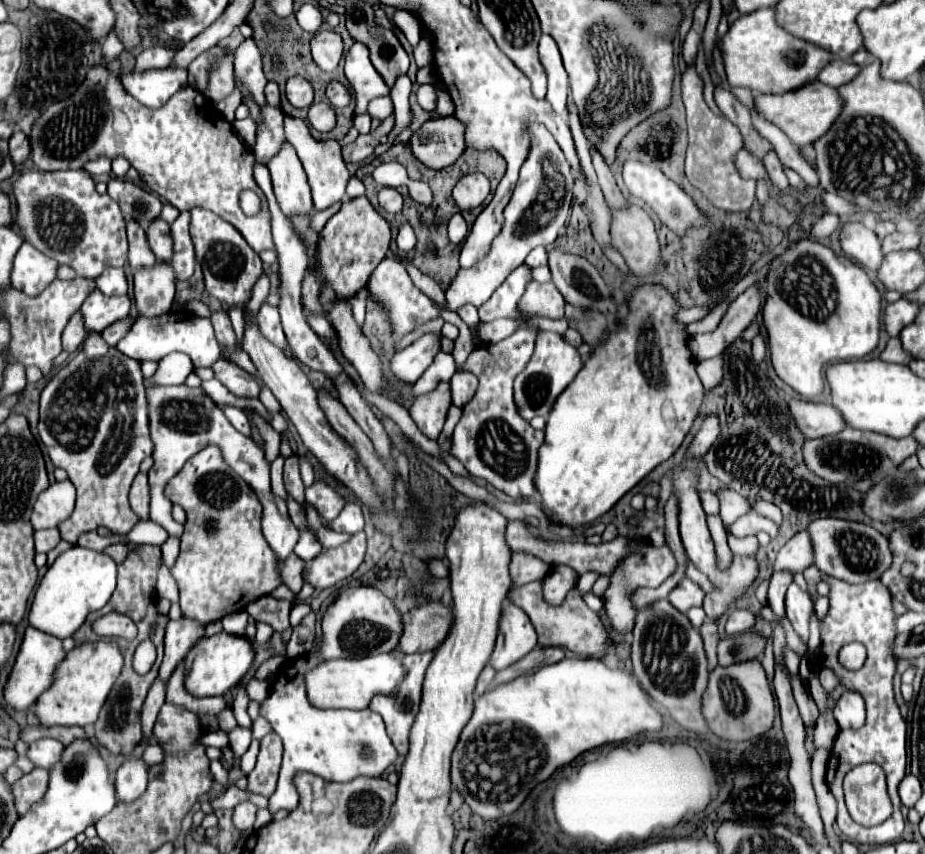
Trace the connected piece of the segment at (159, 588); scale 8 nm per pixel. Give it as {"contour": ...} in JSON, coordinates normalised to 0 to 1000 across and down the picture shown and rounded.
{"contour":[[[175,660],[173,667],[171,667],[171,674],[169,674],[169,693],[173,700],[179,700],[184,703],[186,712],[184,712],[184,724],[195,724],[192,719],[192,686],[188,681],[188,677],[184,674],[182,665]]]}

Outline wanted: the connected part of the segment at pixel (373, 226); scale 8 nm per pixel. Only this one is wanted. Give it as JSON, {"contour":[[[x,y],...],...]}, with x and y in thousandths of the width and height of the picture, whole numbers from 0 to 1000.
{"contour":[[[396,230],[374,234],[370,244],[352,260],[350,269],[346,272],[344,288],[339,293],[339,311],[326,328],[326,356],[339,370],[352,370],[348,363],[348,340],[361,340],[365,351],[381,349],[387,340],[391,340],[409,311],[417,302],[422,286],[422,265],[419,260],[404,246]]]}

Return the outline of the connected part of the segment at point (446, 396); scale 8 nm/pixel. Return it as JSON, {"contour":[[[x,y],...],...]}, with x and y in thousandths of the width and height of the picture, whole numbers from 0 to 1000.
{"contour":[[[476,447],[469,459],[448,468],[448,473],[443,475],[443,487],[458,511],[471,515],[478,506],[484,475],[486,475],[486,452],[484,447]]]}

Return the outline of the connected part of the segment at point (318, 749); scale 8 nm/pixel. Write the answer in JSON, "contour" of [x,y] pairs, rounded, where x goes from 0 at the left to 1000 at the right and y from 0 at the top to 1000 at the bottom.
{"contour":[[[344,747],[337,763],[318,773],[309,773],[311,778],[305,778],[298,787],[292,815],[281,822],[281,838],[292,845],[294,855],[307,869],[307,895],[303,899],[301,920],[292,932],[294,953],[301,948],[314,951],[322,944],[322,927],[316,918],[316,909],[322,902],[337,904],[346,911],[355,911],[357,916],[376,916],[385,909],[413,909],[430,888],[430,881],[417,859],[411,836],[402,834],[400,829],[357,831],[335,824],[329,792],[350,775],[344,768],[346,759],[348,749]]]}

